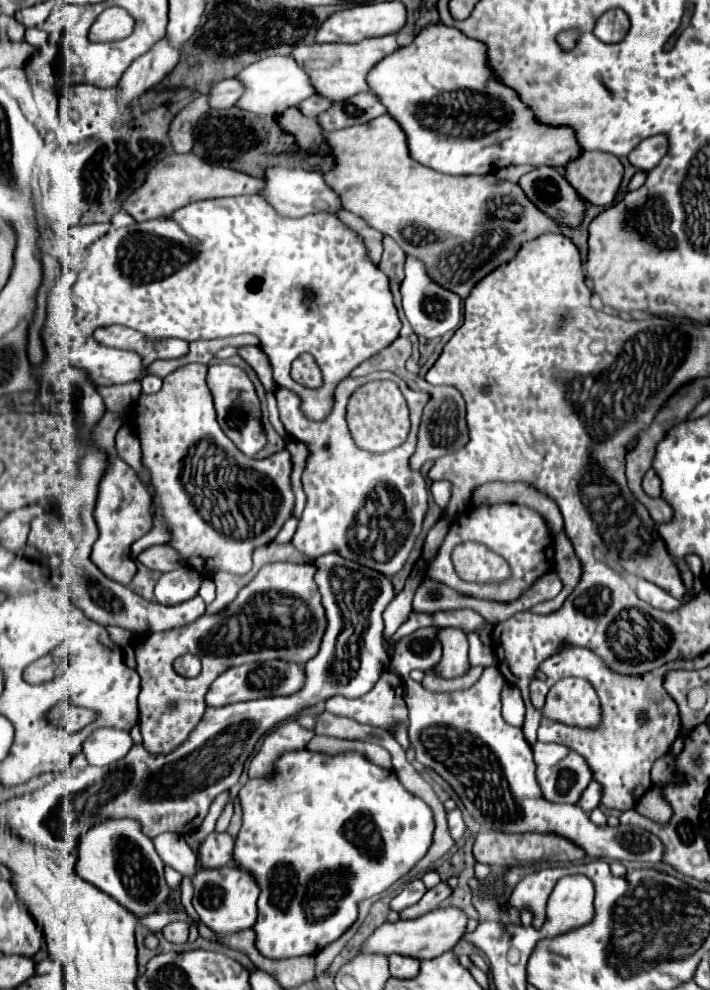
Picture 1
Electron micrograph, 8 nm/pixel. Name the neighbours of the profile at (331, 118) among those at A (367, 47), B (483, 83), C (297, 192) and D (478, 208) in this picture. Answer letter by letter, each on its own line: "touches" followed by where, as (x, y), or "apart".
A: touches (350, 96)
B: touches (378, 100)
C: apart
D: touches (354, 124)

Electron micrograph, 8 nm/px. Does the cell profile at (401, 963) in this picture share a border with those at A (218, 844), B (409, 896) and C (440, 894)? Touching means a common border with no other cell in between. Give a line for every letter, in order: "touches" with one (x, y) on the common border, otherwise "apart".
A: apart
B: apart
C: apart

